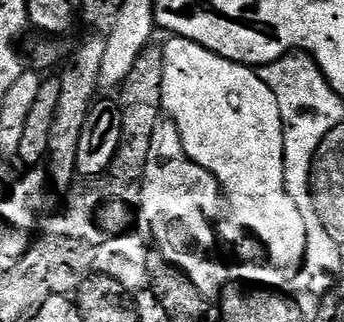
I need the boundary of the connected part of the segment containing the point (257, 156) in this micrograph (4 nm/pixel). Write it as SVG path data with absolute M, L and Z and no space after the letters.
M173 36L168 41L169 43L164 43L163 46L163 96L161 97L161 109L179 128L181 139L183 140L183 148L187 152L187 156L191 156L191 160L195 160L195 164L207 168L207 172L214 174L218 184L221 186L221 193L224 201L227 203L227 210L229 206L229 222L223 223L222 226L220 223L219 238L224 245L225 242L229 245L229 250L233 253L234 260L237 261L237 270L235 266L236 277L238 274L242 278L238 278L242 283L252 284L257 288L288 287L299 272L299 268L305 259L307 224L303 224L303 216L299 216L299 208L295 208L295 200L291 200L291 196L285 190L285 177L283 176L283 120L279 112L279 100L275 100L275 92L271 92L271 88L267 88L267 84L263 84L260 73L256 69L240 66L238 62L227 60L223 56L219 56L215 52L211 52L207 48L203 48L186 38Z

